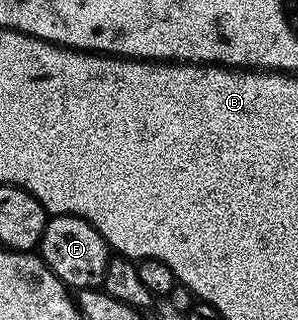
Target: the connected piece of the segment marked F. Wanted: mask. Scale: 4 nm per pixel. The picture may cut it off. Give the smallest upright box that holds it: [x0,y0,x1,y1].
[38,213,114,291]

